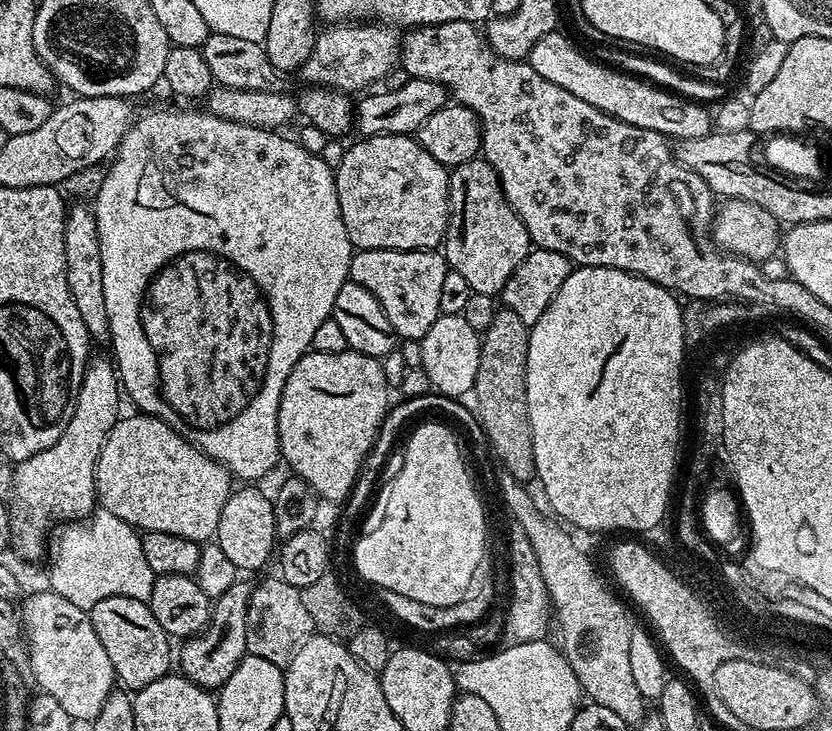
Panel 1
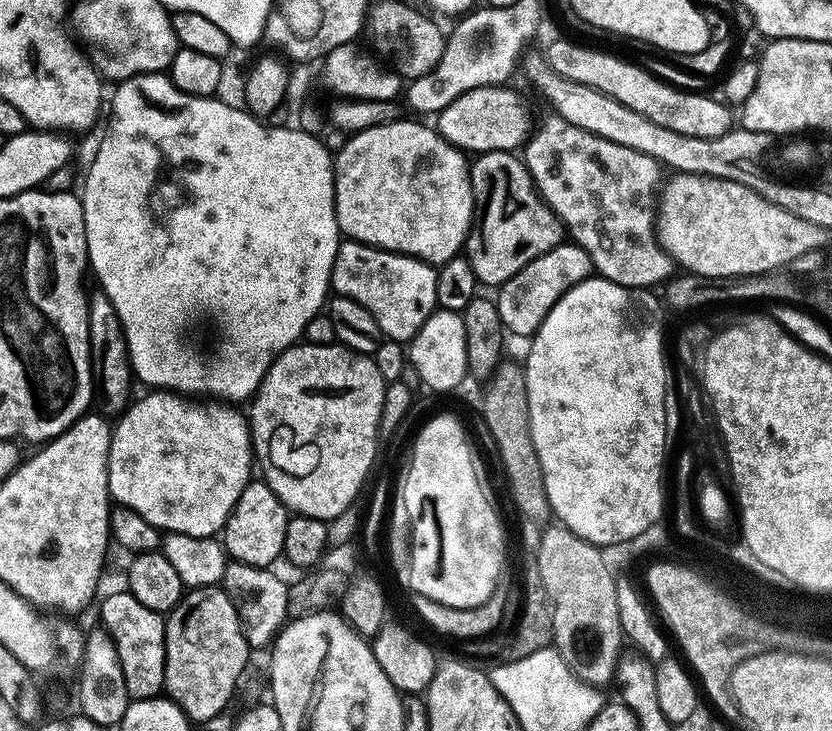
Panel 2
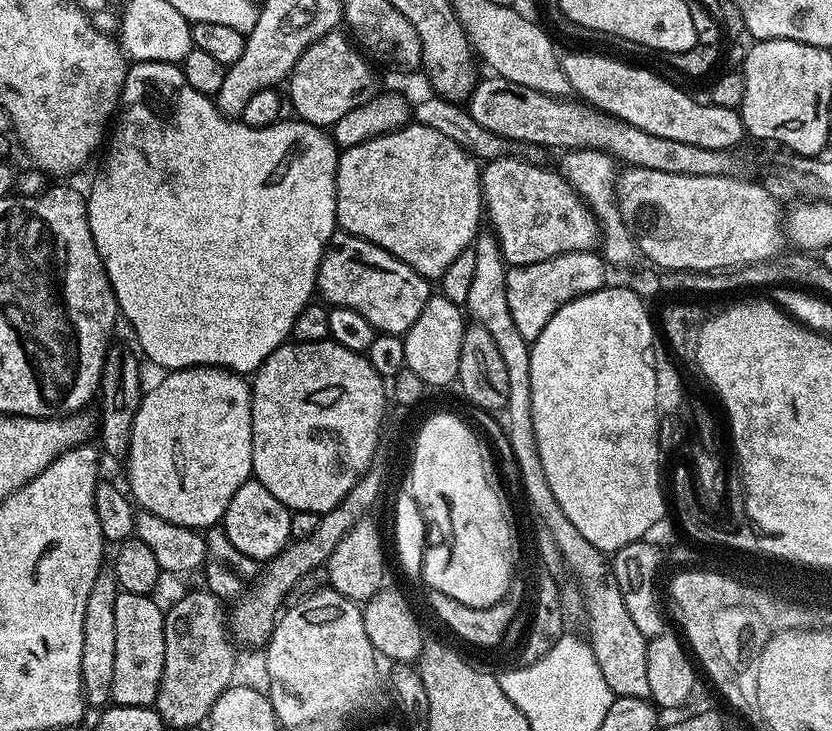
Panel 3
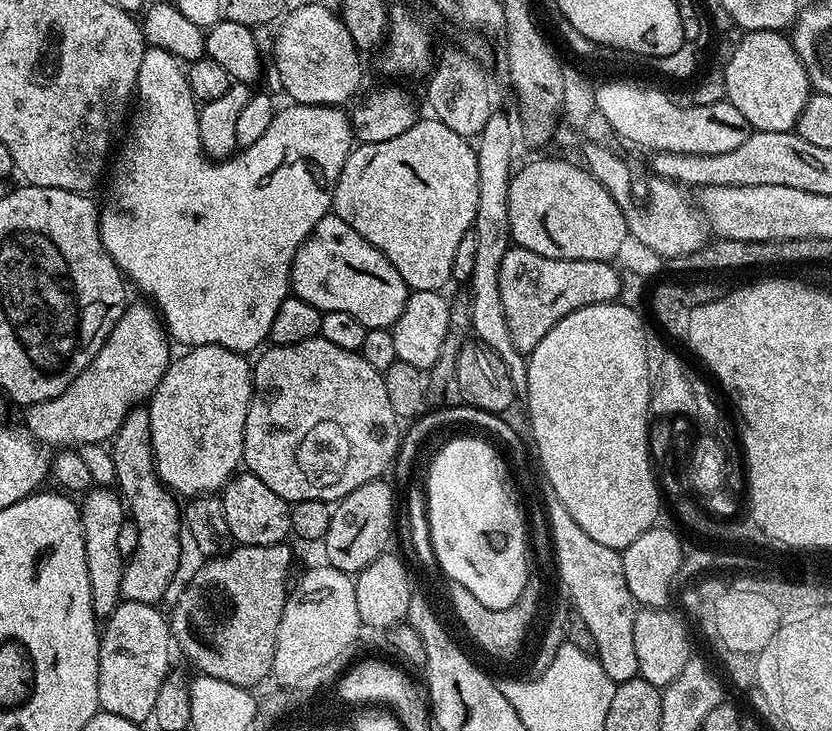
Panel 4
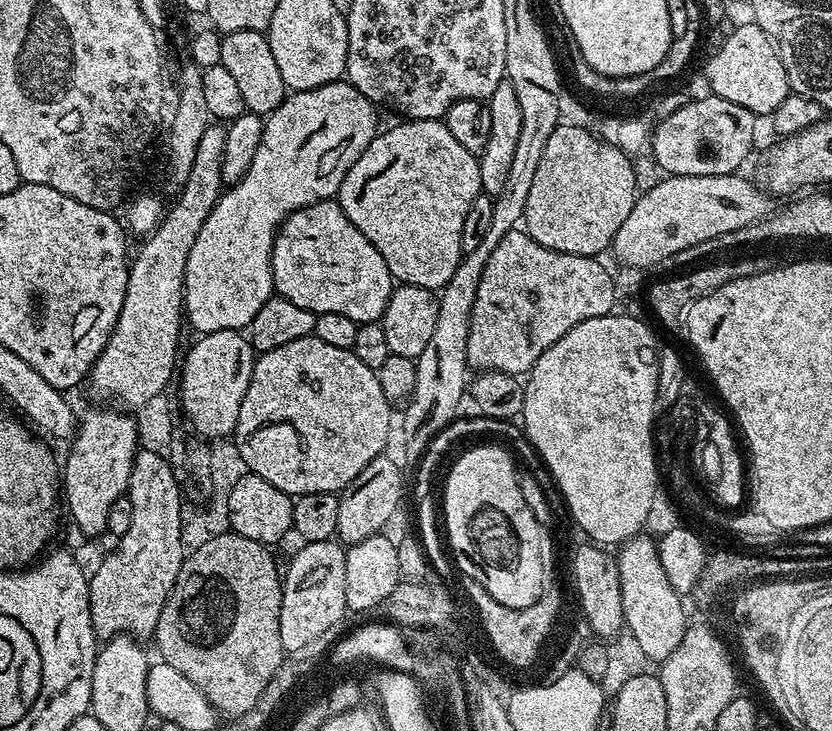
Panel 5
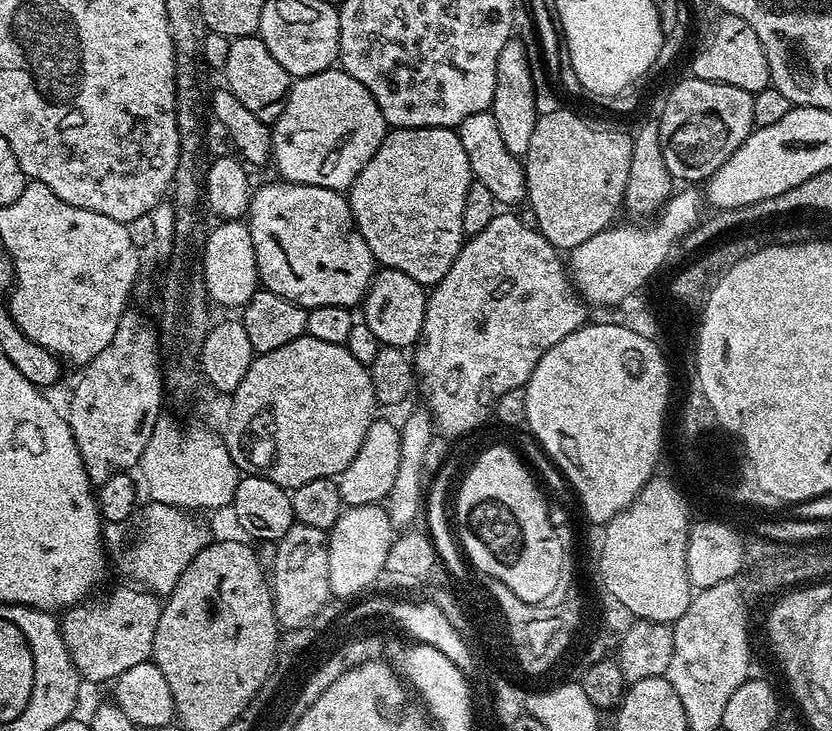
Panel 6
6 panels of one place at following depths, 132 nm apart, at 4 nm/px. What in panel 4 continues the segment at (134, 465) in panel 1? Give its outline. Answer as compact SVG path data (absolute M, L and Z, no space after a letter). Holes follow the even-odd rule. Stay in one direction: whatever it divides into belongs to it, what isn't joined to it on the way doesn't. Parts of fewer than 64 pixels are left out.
M198 346L188 348L185 353L169 363L146 407L150 414L150 438L160 481L177 497L195 498L219 493L241 467L246 414L252 401L252 364L245 353L222 346Z

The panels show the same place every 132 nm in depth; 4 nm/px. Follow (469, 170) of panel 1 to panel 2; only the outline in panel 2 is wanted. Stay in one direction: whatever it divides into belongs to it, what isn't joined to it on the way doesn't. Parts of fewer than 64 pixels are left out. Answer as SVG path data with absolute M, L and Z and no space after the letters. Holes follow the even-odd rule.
M515 151L481 152L471 161L470 171L474 215L472 228L468 231L468 239L464 242L463 251L467 255L470 266L474 266L474 274L481 285L499 286L514 278L514 274L518 274L522 266L534 262L534 258L546 254L551 248L557 248L562 243L562 225L541 199L539 192L532 184L528 167Z

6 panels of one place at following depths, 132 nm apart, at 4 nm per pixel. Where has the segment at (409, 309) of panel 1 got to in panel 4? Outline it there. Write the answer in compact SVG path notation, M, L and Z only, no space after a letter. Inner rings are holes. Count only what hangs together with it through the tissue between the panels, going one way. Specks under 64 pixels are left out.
M334 214L316 223L292 263L291 295L310 302L321 314L342 310L367 328L391 328L396 324L409 291L406 282L402 282L402 274L390 266L388 259L370 246L354 226Z

